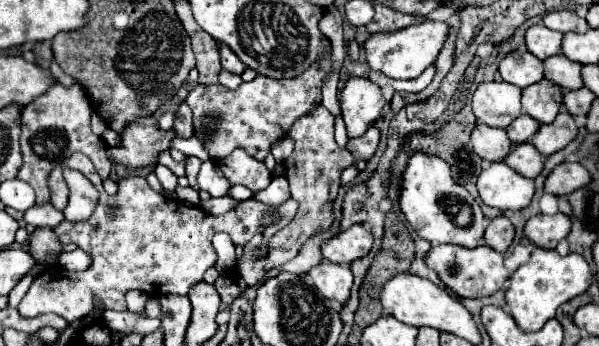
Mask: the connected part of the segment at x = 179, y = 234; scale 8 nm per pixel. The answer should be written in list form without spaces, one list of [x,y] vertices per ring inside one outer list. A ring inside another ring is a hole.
[[[72,154],[62,164],[58,164],[48,176],[50,188],[50,204],[54,208],[64,208],[68,202],[68,188],[63,177],[64,168],[80,170],[100,192],[98,206],[90,220],[86,222],[60,222],[54,234],[60,238],[62,244],[74,242],[82,248],[90,258],[92,264],[84,272],[68,272],[62,266],[44,268],[32,282],[30,290],[18,304],[18,312],[26,318],[34,318],[40,314],[54,312],[62,316],[68,324],[86,318],[92,310],[92,296],[98,296],[104,302],[104,308],[110,310],[126,310],[124,294],[132,288],[146,292],[148,296],[160,294],[188,294],[188,288],[194,282],[202,280],[202,274],[212,268],[218,260],[216,250],[212,246],[212,238],[218,232],[230,234],[236,246],[244,246],[254,234],[264,234],[268,230],[276,232],[286,226],[296,214],[296,200],[286,200],[280,206],[268,206],[254,198],[238,202],[234,210],[228,210],[220,216],[212,216],[198,206],[188,206],[180,200],[166,198],[154,192],[146,178],[142,176],[126,176],[120,178],[118,192],[114,196],[106,194],[102,188],[102,180],[95,173],[94,166],[88,166],[88,158],[84,154]],[[116,206],[116,218],[108,218],[106,208]],[[268,214],[276,214],[278,222],[264,226],[264,218]]]

